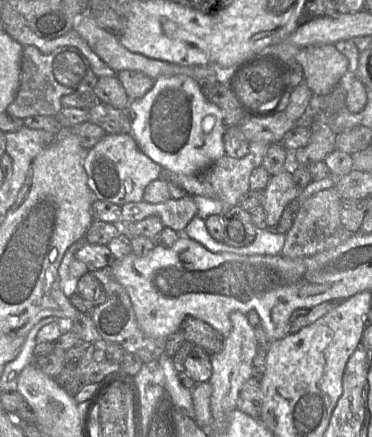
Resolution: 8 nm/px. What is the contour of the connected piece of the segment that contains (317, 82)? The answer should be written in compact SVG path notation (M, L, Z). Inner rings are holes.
M334 44L302 48L294 58L302 66L304 82L314 95L328 94L341 81L348 70L348 59Z

